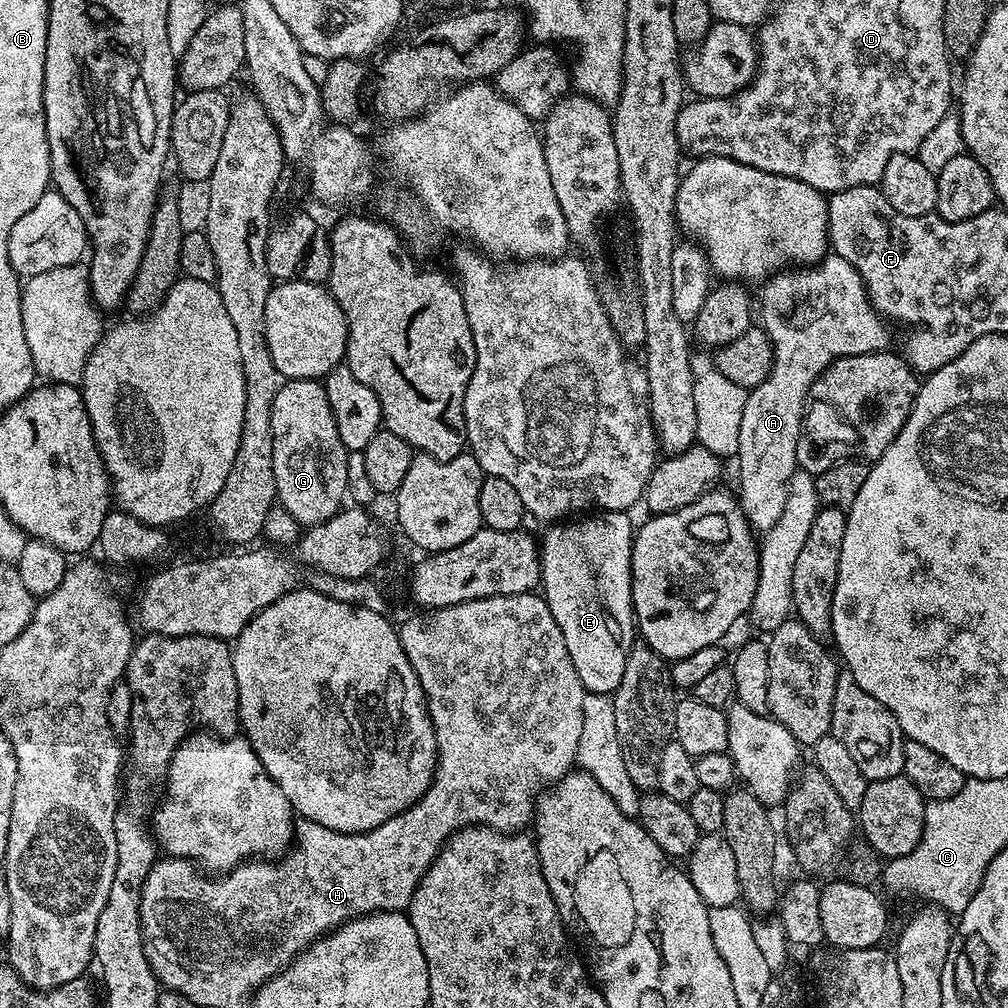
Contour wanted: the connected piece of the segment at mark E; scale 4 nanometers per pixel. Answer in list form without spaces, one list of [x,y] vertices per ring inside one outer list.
[[[597,511],[584,514],[567,522],[556,522],[540,544],[540,588],[544,601],[554,614],[554,622],[566,638],[570,662],[575,679],[585,693],[608,696],[614,693],[625,673],[627,655],[630,654],[638,629],[632,610],[632,541],[634,523],[628,512]]]

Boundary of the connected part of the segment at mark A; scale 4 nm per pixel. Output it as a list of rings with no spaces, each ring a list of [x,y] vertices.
[[[825,255],[819,264],[811,265],[807,271],[777,271],[763,281],[759,288],[758,320],[768,336],[768,341],[772,343],[772,369],[761,384],[748,392],[741,426],[738,429],[738,448],[734,460],[740,463],[740,509],[744,511],[749,526],[763,534],[774,526],[786,506],[788,484],[798,469],[796,451],[814,382],[835,360],[885,351],[891,345],[888,343],[892,336],[888,333],[889,321],[885,320],[870,302],[862,278],[854,270],[854,266],[850,266],[850,262],[846,262],[846,258],[841,256]]]

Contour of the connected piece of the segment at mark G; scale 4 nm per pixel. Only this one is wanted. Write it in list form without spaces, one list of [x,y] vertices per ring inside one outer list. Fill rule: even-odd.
[[[284,380],[280,385],[278,394],[274,398],[274,406],[270,410],[270,427],[274,430],[274,482],[276,483],[276,498],[279,507],[285,508],[296,522],[309,528],[322,521],[328,521],[337,512],[345,507],[344,495],[348,492],[348,447],[338,438],[338,426],[334,422],[334,414],[330,410],[330,398],[326,398],[326,390],[320,380]]]

